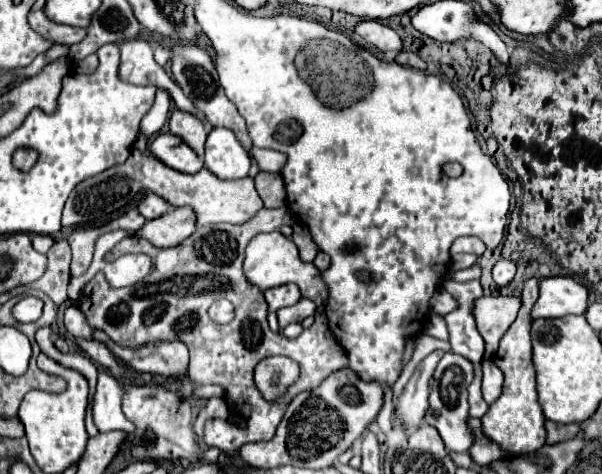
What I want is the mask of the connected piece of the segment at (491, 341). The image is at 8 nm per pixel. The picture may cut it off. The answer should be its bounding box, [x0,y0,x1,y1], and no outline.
[472,295,522,359]

